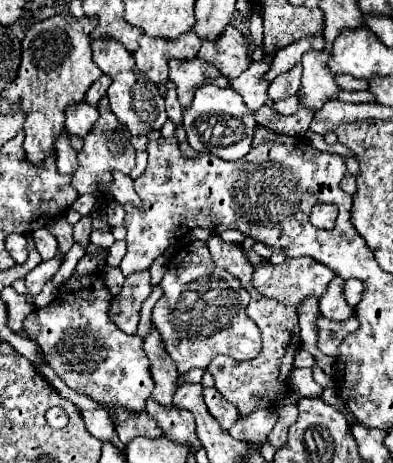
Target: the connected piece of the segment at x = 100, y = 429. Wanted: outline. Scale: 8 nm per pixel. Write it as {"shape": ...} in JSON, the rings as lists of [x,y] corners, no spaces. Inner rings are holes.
{"shape":[[[96,409],[96,411],[82,411],[86,429],[100,441],[112,441],[116,447],[124,447],[124,443],[120,443],[114,427],[112,427],[112,419],[104,409]]]}

